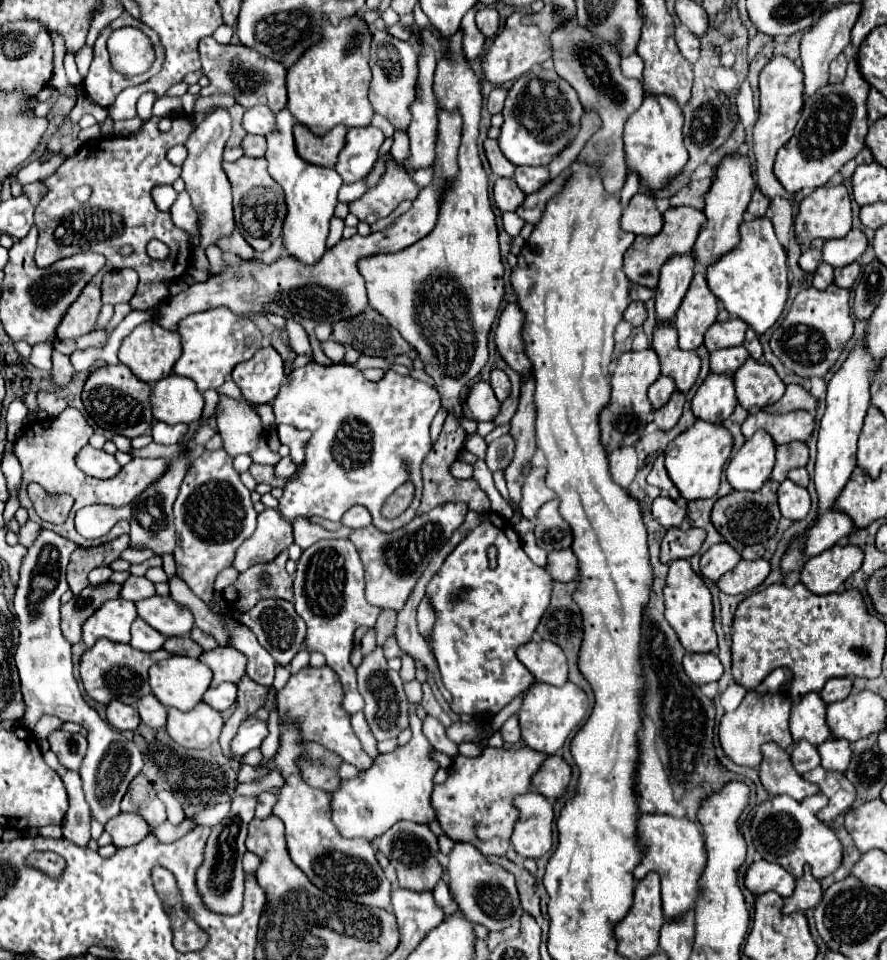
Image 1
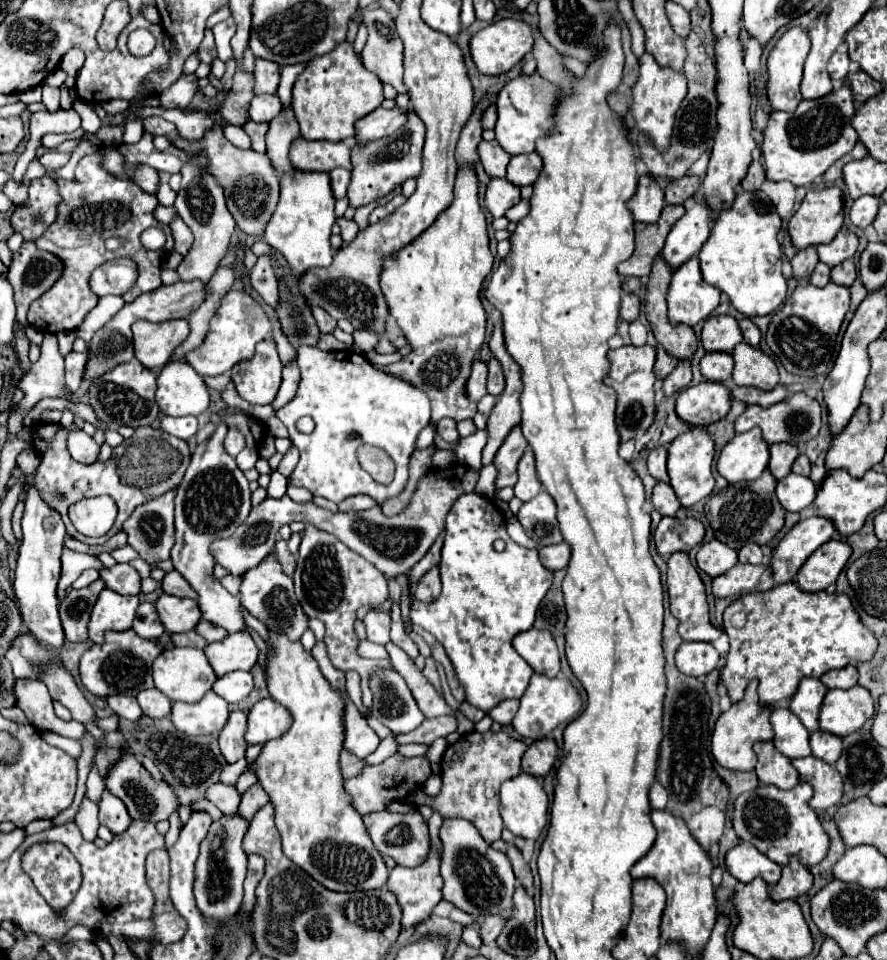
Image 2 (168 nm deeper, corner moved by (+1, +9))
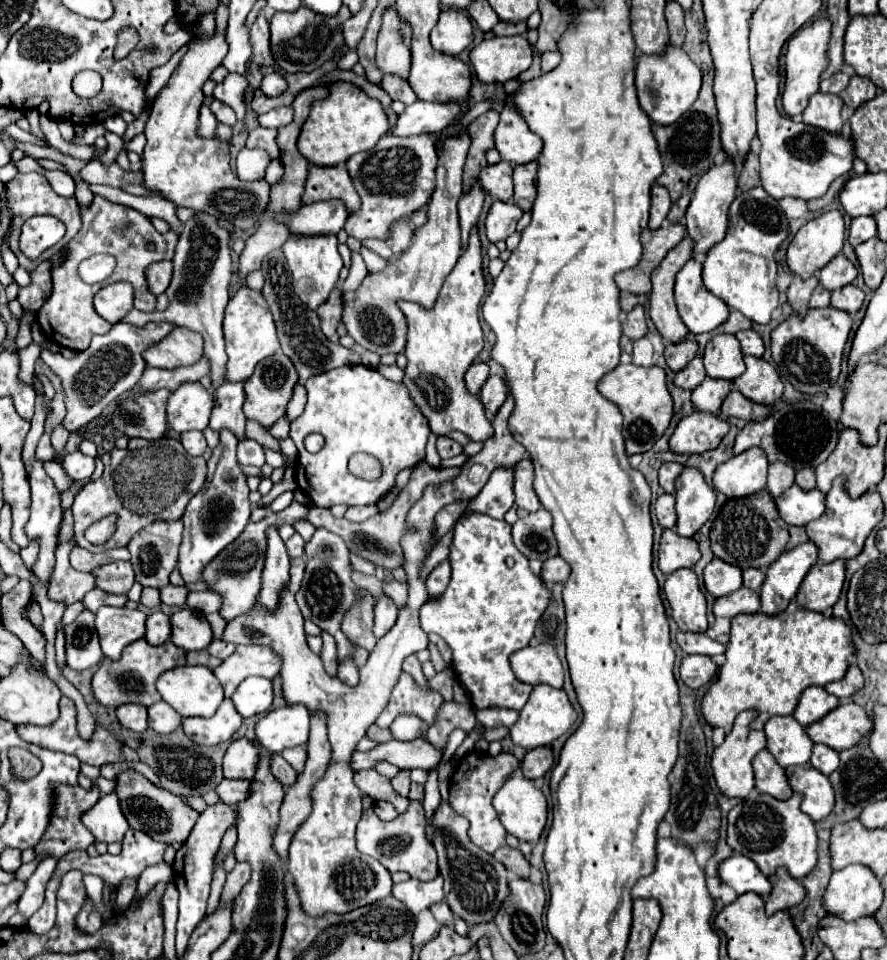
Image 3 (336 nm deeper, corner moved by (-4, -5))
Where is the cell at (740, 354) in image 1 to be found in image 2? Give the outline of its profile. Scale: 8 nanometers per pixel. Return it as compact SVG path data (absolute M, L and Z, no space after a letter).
M708 352L700 360L700 372L702 372L706 382L724 382L724 384L728 384L730 376L732 376L732 368L734 368L732 354Z

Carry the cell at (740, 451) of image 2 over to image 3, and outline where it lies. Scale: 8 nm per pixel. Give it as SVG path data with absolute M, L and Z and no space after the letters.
M749 448L727 462L713 474L713 486L729 498L749 496L767 484L767 456L761 448Z

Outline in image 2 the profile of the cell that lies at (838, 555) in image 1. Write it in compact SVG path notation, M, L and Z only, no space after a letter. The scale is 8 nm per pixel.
M842 540L822 544L798 570L796 584L806 592L822 592L836 582L840 570L846 566L852 548Z

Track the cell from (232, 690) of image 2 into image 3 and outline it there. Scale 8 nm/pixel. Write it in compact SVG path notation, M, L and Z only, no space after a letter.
M257 676L255 678L247 678L235 690L235 694L231 696L231 700L233 700L237 712L243 718L261 714L273 702L273 686L271 686L271 680L257 678Z

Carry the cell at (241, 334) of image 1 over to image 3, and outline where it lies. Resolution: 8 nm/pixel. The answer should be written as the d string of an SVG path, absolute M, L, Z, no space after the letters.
M239 288L237 294L229 300L223 320L223 332L225 332L225 350L229 356L225 366L225 382L237 382L237 380L245 382L261 360L279 350L279 340L269 306L259 292L253 292L249 288Z

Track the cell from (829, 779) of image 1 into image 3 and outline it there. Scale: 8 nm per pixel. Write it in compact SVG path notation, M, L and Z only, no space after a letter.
M811 764L797 766L797 768L787 768L787 778L789 784L795 792L803 794L803 804L801 810L815 822L823 820L825 816L831 814L835 806L835 792L829 782L821 772L817 772Z

